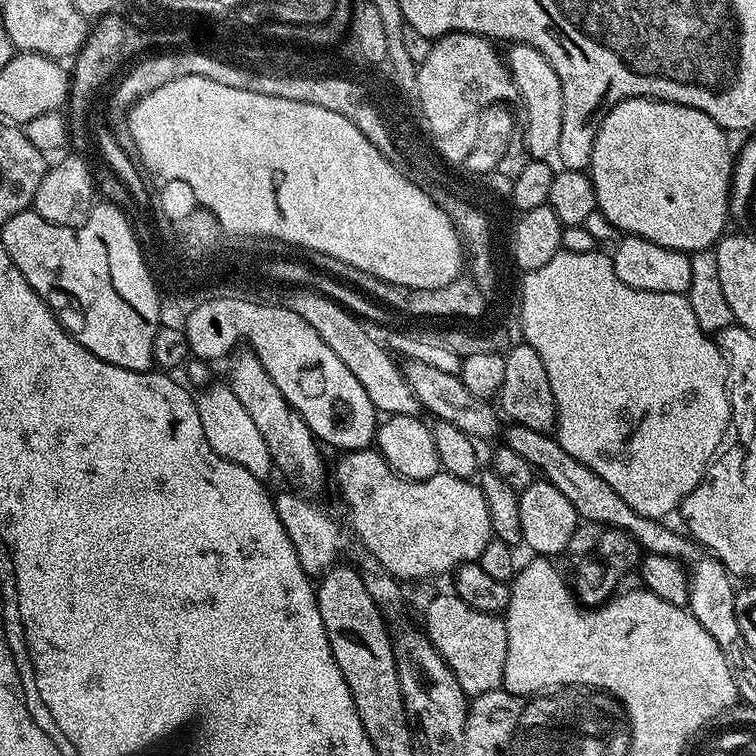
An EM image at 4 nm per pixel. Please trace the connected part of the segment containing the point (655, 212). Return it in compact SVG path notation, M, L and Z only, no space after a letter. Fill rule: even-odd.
M637 98L623 100L621 104L613 104L612 109L604 113L604 120L592 143L590 175L599 215L604 215L620 231L620 234L641 236L650 242L658 242L658 246L666 246L670 250L691 254L711 249L725 235L724 223L730 220L728 196L732 184L734 152L728 149L728 140L724 136L727 136L725 129L719 128L706 113L702 110L694 110L685 104L672 104L669 100L655 98Z

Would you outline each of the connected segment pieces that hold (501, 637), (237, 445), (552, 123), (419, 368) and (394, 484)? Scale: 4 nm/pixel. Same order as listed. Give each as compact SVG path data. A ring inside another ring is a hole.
M455 594L448 596L436 596L428 604L424 612L423 631L438 654L450 666L454 678L458 678L458 686L462 686L464 695L475 698L492 692L504 683L504 671L506 670L506 646L508 645L508 625L500 616L491 616L482 610L474 610L474 606L466 606L462 598Z
M209 383L203 389L201 396L195 397L198 418L202 421L202 430L206 434L206 442L220 455L223 460L242 466L242 470L250 470L258 479L267 481L268 475L273 475L274 465L270 450L266 450L266 438L262 438L262 430L254 426L254 418L246 414L246 406L238 402L227 383Z
M513 43L506 52L506 63L520 91L519 103L524 104L524 126L522 133L527 155L533 160L548 160L558 146L562 134L562 86L554 66L534 46Z
M405 359L402 367L406 382L410 382L410 390L414 390L421 409L425 413L428 411L432 418L450 422L450 426L458 426L458 430L462 430L476 442L501 435L502 423L500 424L501 417L497 409L489 401L470 394L470 390L466 390L466 386L460 381L459 375L446 374L446 370L438 370L417 360Z
M371 447L360 448L356 452L344 452L341 460L336 464L336 484L340 487L340 496L344 499L344 504L348 507L348 516L352 519L352 528L356 531L358 539L364 543L364 548L369 552L371 559L375 563L381 564L390 575L396 577L401 582L407 580L428 580L431 576L440 576L443 572L451 573L460 567L461 564L470 564L479 561L482 550L494 538L492 527L490 526L490 510L486 510L486 498L482 494L479 483L475 479L463 480L454 474L443 470L431 476L428 480L408 480L405 476L400 476L397 472L392 471L392 467L384 461L379 451Z

